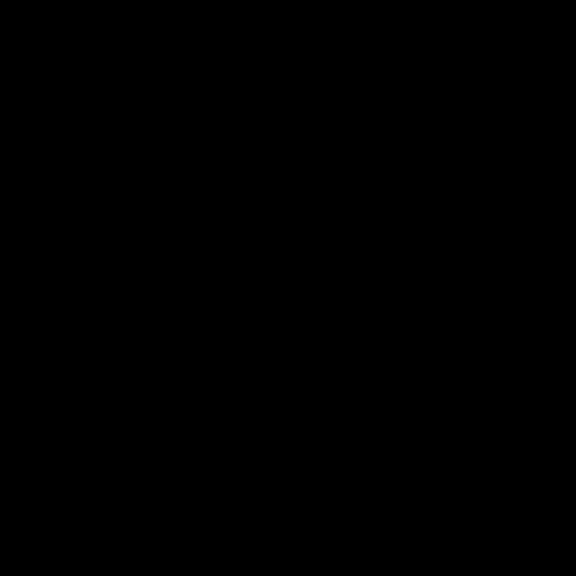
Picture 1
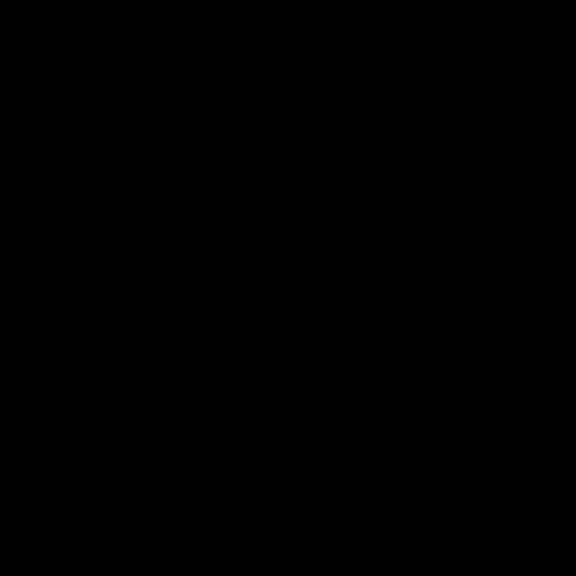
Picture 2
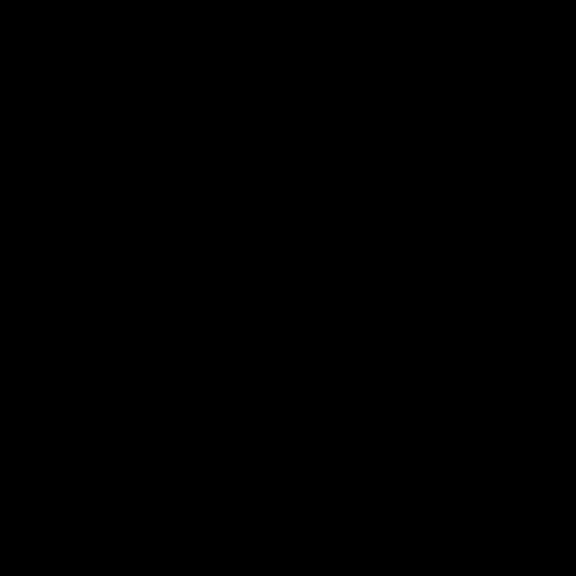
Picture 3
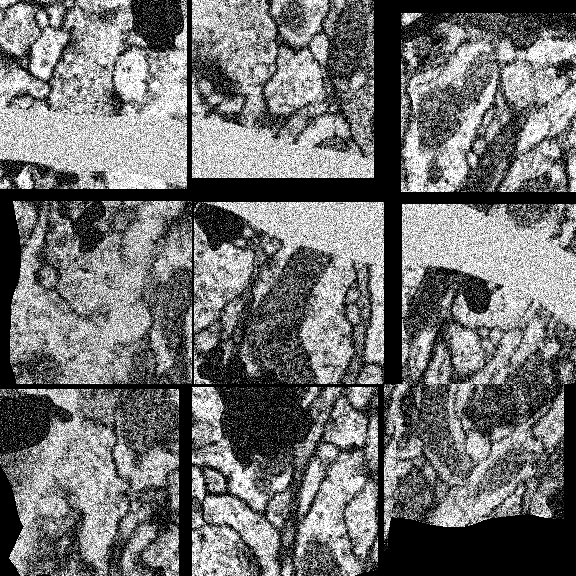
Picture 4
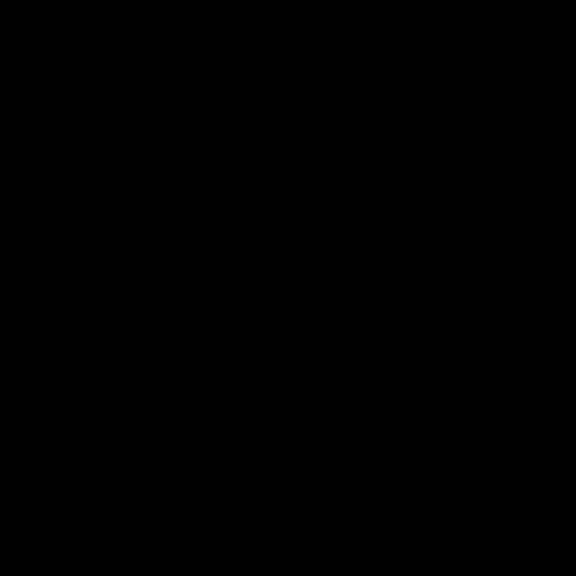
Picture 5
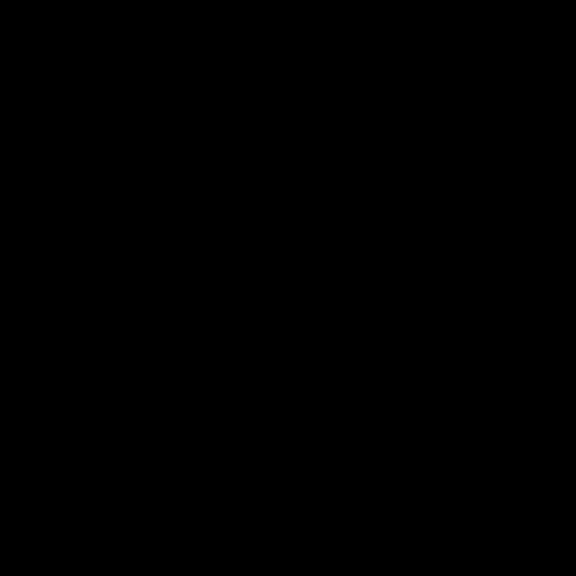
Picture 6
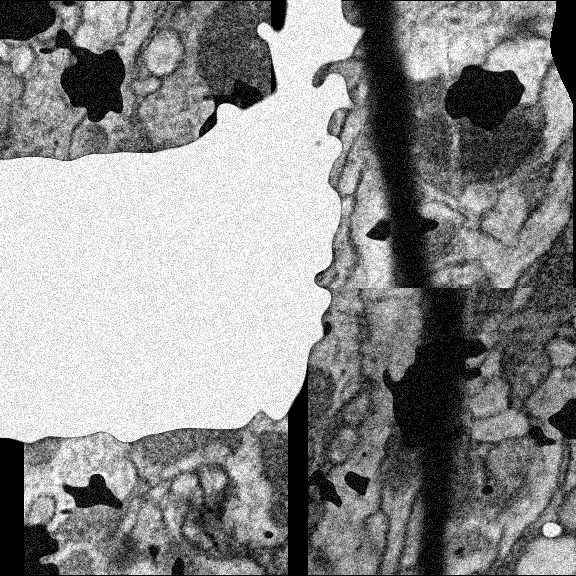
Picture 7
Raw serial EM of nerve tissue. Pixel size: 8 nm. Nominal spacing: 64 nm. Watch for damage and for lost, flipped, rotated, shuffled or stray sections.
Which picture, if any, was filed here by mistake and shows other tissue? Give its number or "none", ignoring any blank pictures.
none

